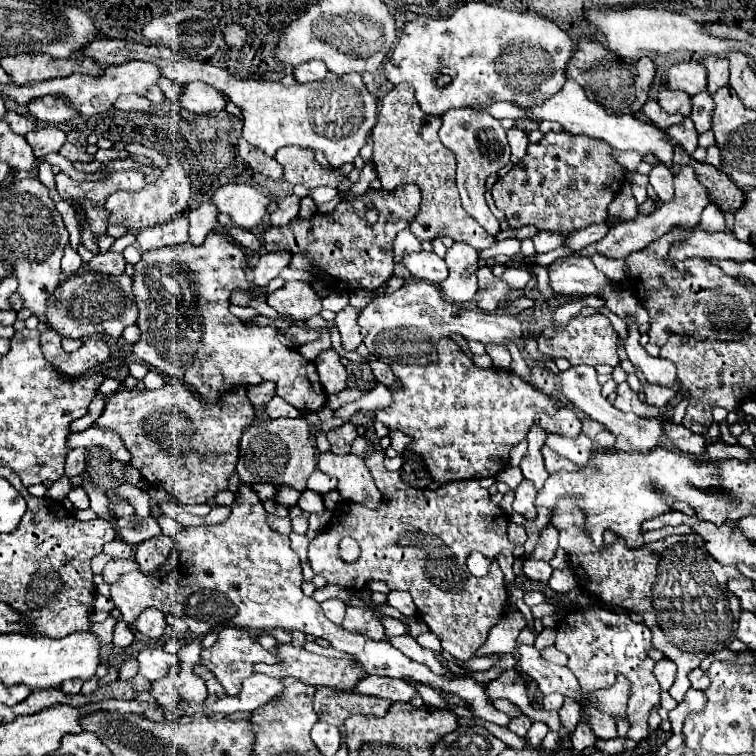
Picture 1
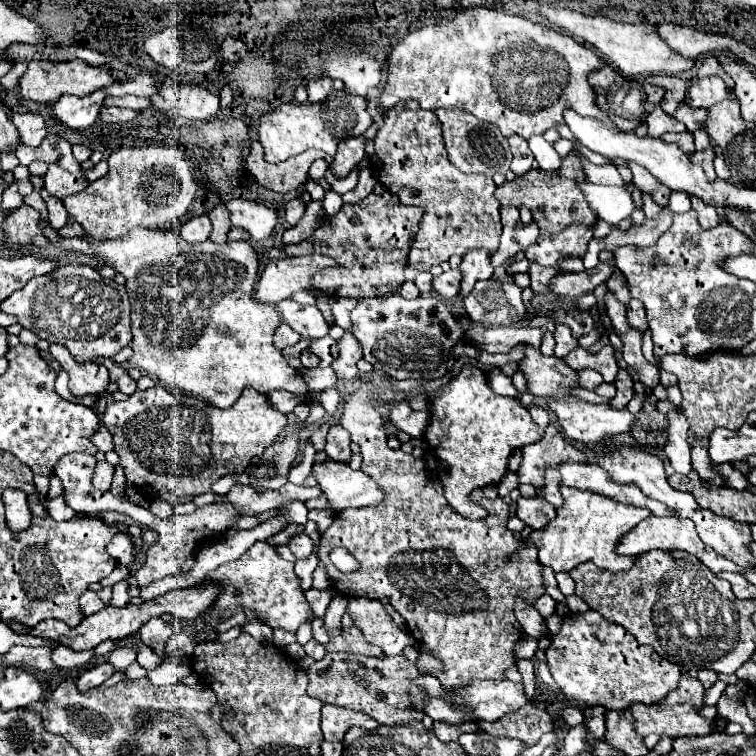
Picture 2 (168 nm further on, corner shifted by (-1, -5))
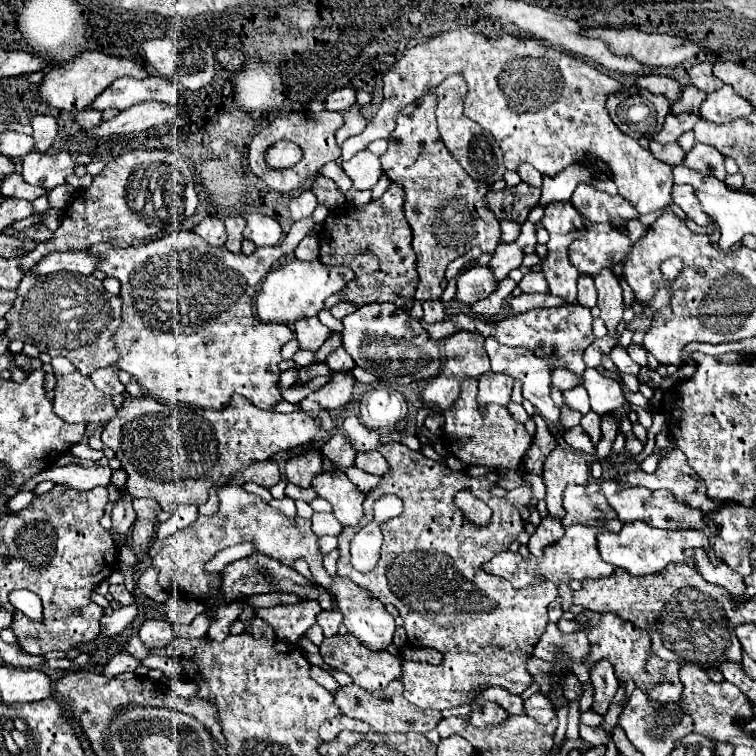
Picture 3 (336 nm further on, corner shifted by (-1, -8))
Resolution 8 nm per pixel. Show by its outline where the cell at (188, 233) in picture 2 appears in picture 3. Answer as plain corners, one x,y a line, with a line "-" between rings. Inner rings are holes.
209,216
201,224
197,224
195,232
199,236
203,236
211,246
223,246
227,242
225,224
219,218
215,218
215,216

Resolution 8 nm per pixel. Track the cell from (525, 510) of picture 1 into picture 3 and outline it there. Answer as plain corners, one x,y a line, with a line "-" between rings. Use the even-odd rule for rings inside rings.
553,516
543,518
541,524
537,526
535,534
529,540
529,552
531,552
531,556
541,558
543,550
547,546
553,546
561,536
563,536
563,524
561,524
561,520
555,520

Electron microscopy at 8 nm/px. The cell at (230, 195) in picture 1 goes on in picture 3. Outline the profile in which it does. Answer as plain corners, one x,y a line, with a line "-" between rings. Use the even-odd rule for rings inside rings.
247,214
247,228
245,228
245,238
255,242
255,246
277,246
281,242
281,226
277,220
265,214

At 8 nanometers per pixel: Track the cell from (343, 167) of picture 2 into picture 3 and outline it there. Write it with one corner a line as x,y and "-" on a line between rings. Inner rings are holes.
459,26
453,30
447,30
439,36
429,38
425,44
419,44
415,48
409,48
405,56
391,66
391,70
383,76
383,104
379,112
367,122
367,128
351,136
343,142
343,160
349,160
353,154
361,152
367,148
369,142
377,138
389,138
391,132
395,130
395,118
397,114
411,102
415,102
427,86
431,84
433,88
439,86
449,74
461,74
467,84
467,100
465,100
465,116
473,122
477,122
483,130
491,132
491,136
497,140
499,148
503,150
503,160
505,168
511,172
517,172
523,162
531,164
537,168
543,176
555,176
567,166
575,164
575,154
585,154
593,162
605,162
605,166
611,170
611,176
619,188
619,196
629,200
639,214
649,214
653,210
665,208
671,204
671,186
673,186
673,174
669,172
671,166
659,162
649,150
641,148
637,140
623,136
623,132
615,126
611,120
605,102
611,94
615,94
621,84
595,70
581,58
569,56
561,50
543,46
539,40
529,40
529,38
515,38
515,36
499,36
499,38
485,38
479,34
473,26

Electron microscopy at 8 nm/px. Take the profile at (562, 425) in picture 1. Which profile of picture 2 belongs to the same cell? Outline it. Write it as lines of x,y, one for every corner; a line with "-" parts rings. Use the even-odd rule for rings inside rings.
549,423
539,443
535,441
531,445
525,445
521,451
523,461
515,473
519,477
519,483
531,483
537,491
543,485
543,477
539,475
539,471
543,471
547,465
561,465
563,461
585,463
587,459
587,455
573,443
569,443
553,423

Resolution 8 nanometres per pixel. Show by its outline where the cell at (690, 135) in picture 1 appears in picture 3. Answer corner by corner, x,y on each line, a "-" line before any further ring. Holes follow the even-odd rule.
651,140
649,142
649,152
657,160
661,160
665,164
671,164
671,166
683,164
683,156
685,156
685,152
681,150
681,146
677,142
673,142
673,144
659,144
657,140

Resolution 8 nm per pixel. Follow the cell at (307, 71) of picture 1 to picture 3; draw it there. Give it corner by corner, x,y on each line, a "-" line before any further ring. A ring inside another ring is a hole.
343,88
343,90
335,90
333,94
329,94
325,108
327,110
337,110
343,112
351,106
355,106
357,98
355,98
355,88

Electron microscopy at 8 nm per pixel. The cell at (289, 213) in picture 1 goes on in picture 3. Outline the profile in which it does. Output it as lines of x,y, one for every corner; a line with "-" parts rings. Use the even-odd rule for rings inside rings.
307,190
307,192
303,192
301,196
297,196
295,200
291,200
291,216
293,216
293,220
301,220
301,218
307,218
307,216
311,216
313,214
313,210
317,208
317,198
315,198
315,194
311,192
311,190

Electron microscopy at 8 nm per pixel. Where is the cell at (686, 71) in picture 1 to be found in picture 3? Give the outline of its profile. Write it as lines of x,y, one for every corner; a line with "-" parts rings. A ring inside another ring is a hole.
723,86
719,92
713,92
707,96
707,100
701,104
699,112
709,122
727,124
727,122
739,120
739,118
755,112
755,108
745,98
735,94
735,90
731,86

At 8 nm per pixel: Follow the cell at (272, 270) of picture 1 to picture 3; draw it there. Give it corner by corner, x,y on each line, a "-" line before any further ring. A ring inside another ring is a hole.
291,260
277,270
271,270
261,284
257,294
257,316
261,322
277,322
277,324
293,324
295,320
313,318
321,310
325,310
325,300
337,292
341,292
351,280
355,272
345,266
327,266
321,260
301,262

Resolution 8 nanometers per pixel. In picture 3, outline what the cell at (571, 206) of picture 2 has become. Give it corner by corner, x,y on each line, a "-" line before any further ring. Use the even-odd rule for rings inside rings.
521,182
516,186
506,187
501,192
489,190
485,194
485,204
499,220
513,220
517,224
523,224
527,222
529,210
539,204
540,196
540,189

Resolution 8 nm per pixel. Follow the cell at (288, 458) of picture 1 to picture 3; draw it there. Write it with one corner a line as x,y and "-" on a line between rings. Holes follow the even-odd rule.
267,460
267,462
259,462
259,464
251,464
249,468
235,472
231,476
231,484
245,484
245,482
257,482
265,488
271,488
273,484
277,484
281,480
281,472
277,468
275,462

